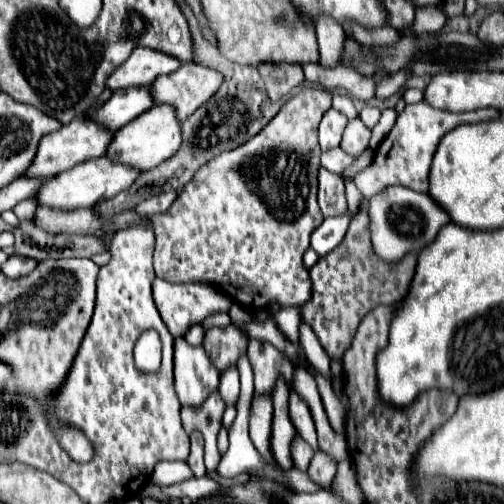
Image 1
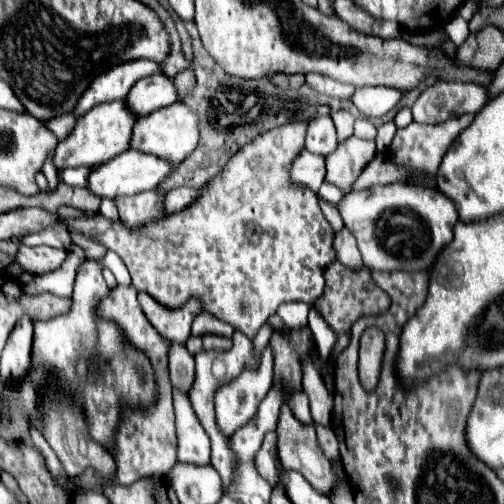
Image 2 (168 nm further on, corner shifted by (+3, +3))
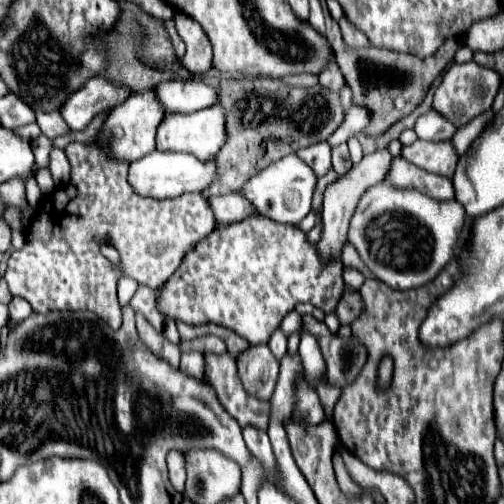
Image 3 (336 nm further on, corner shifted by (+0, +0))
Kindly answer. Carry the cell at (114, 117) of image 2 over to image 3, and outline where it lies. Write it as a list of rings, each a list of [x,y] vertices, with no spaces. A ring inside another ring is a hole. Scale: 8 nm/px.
[[[154,91],[134,93],[122,105],[118,105],[110,111],[98,139],[110,139],[110,143],[112,143],[110,151],[118,159],[126,159],[126,161],[142,159],[144,155],[156,151],[156,127],[162,123],[164,115],[166,115],[166,111],[164,111],[162,103],[156,99]]]

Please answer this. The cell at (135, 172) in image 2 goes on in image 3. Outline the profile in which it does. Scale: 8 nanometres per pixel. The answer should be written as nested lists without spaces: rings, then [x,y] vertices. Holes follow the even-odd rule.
[[[154,151],[152,155],[146,155],[130,165],[128,181],[138,195],[152,199],[168,199],[182,193],[202,193],[216,181],[216,163],[200,161],[188,153]]]

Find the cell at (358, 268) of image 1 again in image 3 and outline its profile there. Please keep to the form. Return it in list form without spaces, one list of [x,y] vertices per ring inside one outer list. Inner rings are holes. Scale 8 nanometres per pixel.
[[[350,293],[350,295],[344,295],[336,307],[336,313],[342,321],[342,325],[346,323],[352,323],[358,315],[360,315],[360,309],[362,309],[362,301],[360,301],[360,293]]]

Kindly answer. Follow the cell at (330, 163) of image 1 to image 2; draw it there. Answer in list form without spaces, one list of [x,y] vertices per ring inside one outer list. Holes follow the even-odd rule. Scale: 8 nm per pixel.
[[[303,150],[293,162],[291,178],[295,184],[305,184],[313,192],[317,192],[321,182],[325,180],[325,156],[317,156],[309,150]]]

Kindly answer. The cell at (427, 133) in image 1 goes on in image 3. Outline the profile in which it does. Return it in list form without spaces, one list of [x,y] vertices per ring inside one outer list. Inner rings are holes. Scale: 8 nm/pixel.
[[[416,141],[408,147],[402,147],[402,157],[424,171],[444,177],[452,177],[452,171],[456,169],[456,151],[450,141]]]

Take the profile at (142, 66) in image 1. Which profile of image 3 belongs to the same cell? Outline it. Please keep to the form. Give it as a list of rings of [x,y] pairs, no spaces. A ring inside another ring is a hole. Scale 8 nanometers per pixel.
[[[88,79],[80,91],[68,95],[68,99],[60,107],[60,115],[70,127],[70,131],[82,131],[100,111],[112,109],[130,95],[126,87],[114,85],[106,79]]]

